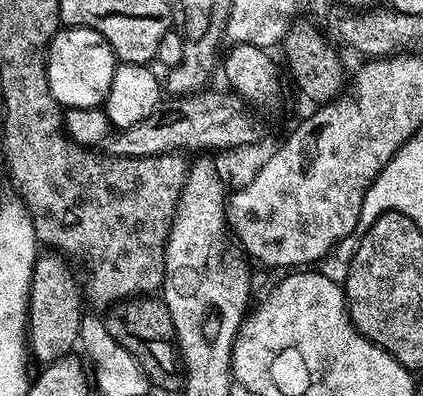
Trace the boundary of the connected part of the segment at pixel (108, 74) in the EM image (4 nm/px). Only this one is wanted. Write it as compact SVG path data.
M85 26L57 30L48 46L48 79L50 92L61 107L103 107L114 80L118 59L110 44L98 32Z

